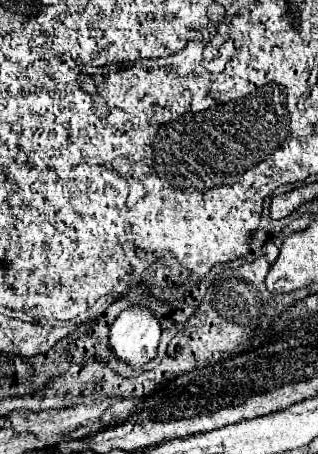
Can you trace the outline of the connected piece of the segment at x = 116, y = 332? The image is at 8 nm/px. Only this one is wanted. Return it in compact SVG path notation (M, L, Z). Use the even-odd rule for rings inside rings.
M127 308L109 330L109 350L131 368L141 368L157 356L161 328L145 308Z

